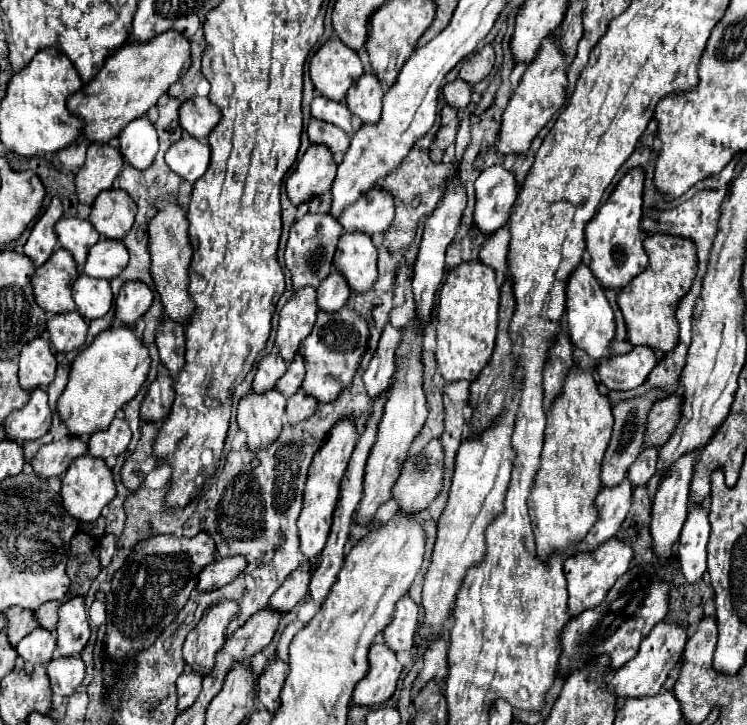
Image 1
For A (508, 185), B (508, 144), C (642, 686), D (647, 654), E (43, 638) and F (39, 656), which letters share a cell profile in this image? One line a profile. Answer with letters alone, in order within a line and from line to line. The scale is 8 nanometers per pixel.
A
B
C D
E F

